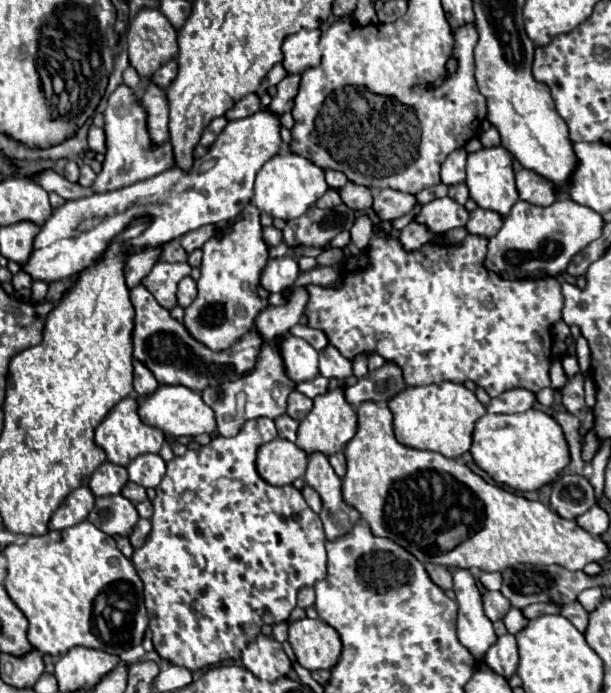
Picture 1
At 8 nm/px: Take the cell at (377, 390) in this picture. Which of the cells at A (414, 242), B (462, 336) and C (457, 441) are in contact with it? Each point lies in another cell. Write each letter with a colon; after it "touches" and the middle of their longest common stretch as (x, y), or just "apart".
A: apart
B: touches (401, 370)
C: touches (395, 395)

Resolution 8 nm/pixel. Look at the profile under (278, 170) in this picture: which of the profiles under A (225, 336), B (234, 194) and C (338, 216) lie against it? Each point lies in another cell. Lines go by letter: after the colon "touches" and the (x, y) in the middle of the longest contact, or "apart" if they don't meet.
A: touches (256, 205)
B: touches (259, 170)
C: touches (301, 214)

